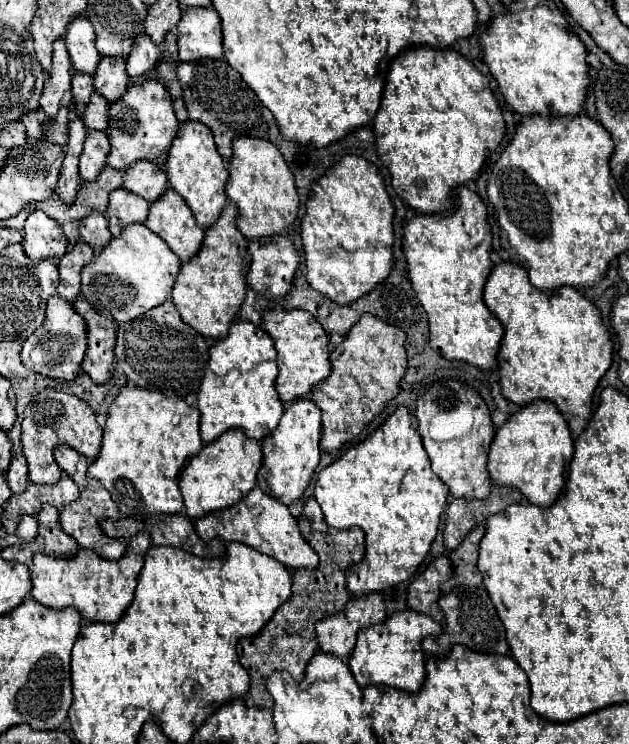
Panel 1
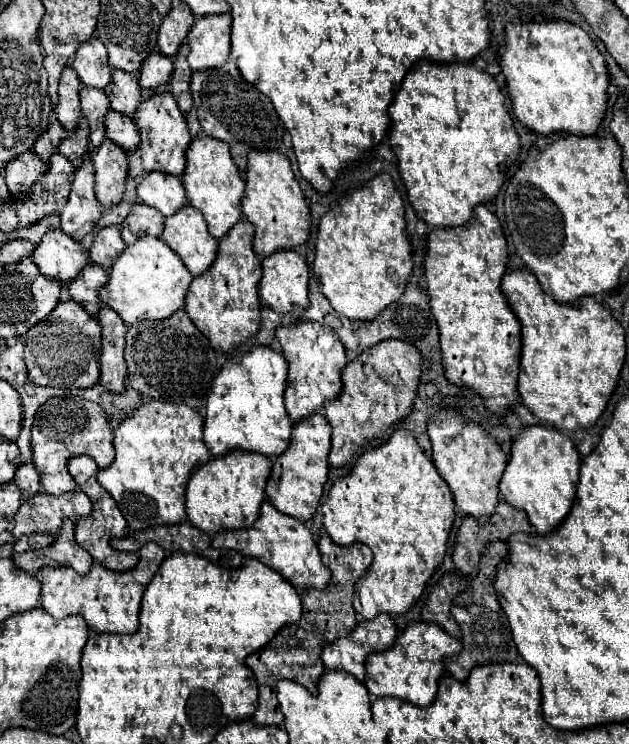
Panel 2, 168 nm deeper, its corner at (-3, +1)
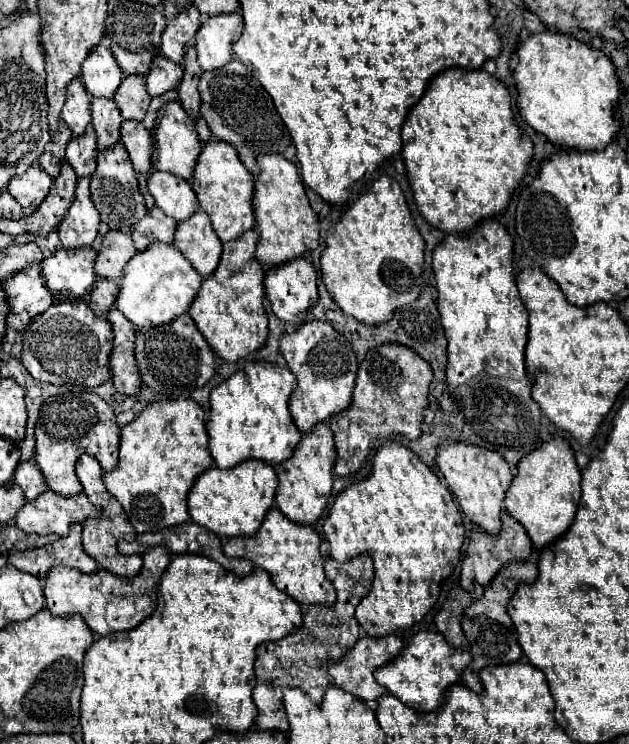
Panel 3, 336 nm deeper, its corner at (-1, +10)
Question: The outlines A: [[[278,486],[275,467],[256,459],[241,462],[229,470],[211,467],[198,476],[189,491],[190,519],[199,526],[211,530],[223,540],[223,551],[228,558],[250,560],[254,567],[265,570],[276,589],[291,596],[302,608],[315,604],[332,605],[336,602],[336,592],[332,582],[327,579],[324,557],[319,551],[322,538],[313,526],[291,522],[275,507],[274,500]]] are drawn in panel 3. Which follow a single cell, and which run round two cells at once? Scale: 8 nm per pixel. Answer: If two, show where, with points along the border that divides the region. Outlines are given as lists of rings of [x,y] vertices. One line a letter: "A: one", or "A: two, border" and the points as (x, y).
A: two, border (274, 506), (266, 513), (256, 532), (248, 537), (231, 537), (223, 540)

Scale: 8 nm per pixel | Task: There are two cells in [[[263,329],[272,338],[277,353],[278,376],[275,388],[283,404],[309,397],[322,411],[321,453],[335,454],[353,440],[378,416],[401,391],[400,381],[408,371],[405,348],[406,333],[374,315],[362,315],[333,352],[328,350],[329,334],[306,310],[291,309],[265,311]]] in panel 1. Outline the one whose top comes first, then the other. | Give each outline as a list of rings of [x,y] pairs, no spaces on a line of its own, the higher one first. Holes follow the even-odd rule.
[[[291,309],[265,311],[263,329],[272,338],[277,353],[278,376],[275,388],[283,404],[291,404],[299,398],[310,397],[314,386],[320,384],[332,373],[329,334],[321,324],[306,310]]]
[[[362,315],[333,352],[332,373],[311,390],[310,397],[322,411],[321,453],[335,454],[353,440],[401,391],[400,381],[408,371],[406,333],[374,315]]]

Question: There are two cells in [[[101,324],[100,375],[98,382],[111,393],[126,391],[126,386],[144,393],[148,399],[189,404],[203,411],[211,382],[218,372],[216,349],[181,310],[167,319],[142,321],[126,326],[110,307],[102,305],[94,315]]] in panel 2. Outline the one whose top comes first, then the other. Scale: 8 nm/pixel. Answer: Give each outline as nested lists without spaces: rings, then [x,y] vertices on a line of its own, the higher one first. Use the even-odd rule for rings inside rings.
[[[102,305],[94,315],[101,324],[100,375],[98,382],[111,393],[126,391],[128,369],[124,358],[128,326],[115,311]]]
[[[181,310],[167,319],[142,321],[128,326],[124,358],[128,369],[127,385],[148,399],[189,404],[203,411],[211,382],[218,372],[216,349]]]

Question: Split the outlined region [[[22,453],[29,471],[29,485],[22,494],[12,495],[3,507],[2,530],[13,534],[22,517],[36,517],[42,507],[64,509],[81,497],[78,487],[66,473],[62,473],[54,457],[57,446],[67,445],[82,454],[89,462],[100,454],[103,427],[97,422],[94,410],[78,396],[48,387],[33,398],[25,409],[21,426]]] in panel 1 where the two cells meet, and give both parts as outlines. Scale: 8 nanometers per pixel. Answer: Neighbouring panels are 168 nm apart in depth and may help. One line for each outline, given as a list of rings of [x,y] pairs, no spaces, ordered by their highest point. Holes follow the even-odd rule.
[[[48,387],[33,398],[25,409],[21,426],[22,453],[26,458],[29,481],[38,485],[54,485],[62,478],[54,457],[57,446],[67,445],[82,454],[89,462],[100,454],[103,427],[97,422],[94,410],[78,396]]]
[[[63,473],[62,478],[54,485],[38,485],[29,483],[25,492],[12,495],[3,507],[2,530],[13,534],[22,517],[30,515],[36,517],[42,507],[64,509],[81,497],[78,487],[72,479]]]

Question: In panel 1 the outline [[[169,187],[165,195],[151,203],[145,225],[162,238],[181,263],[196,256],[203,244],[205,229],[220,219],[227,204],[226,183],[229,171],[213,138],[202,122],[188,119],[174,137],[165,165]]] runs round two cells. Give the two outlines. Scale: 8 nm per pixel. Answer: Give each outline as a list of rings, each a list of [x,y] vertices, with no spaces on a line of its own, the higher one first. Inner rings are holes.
[[[190,119],[181,123],[168,153],[165,171],[169,187],[185,200],[197,224],[203,229],[216,224],[227,204],[225,190],[229,171],[218,153],[212,132],[206,125]]]
[[[172,187],[151,203],[145,225],[166,242],[181,263],[194,258],[204,241],[205,229],[197,224],[188,204]]]

